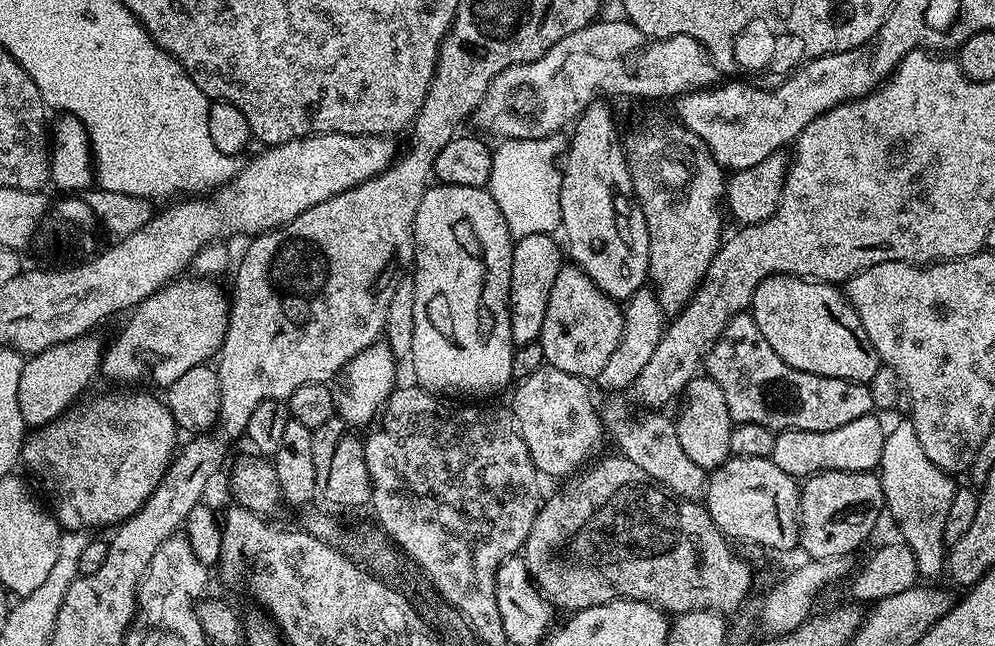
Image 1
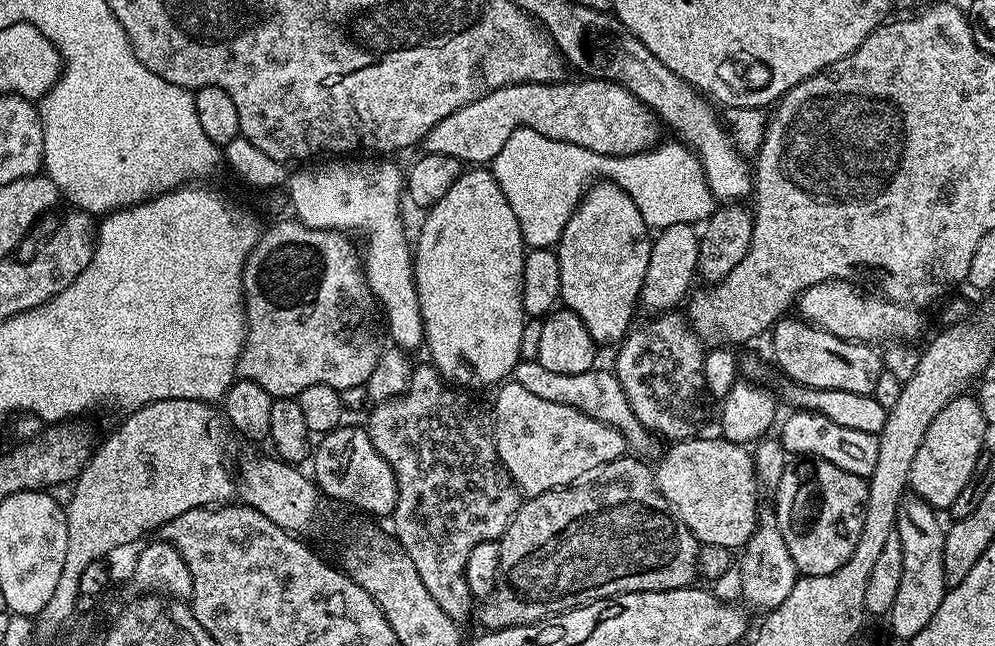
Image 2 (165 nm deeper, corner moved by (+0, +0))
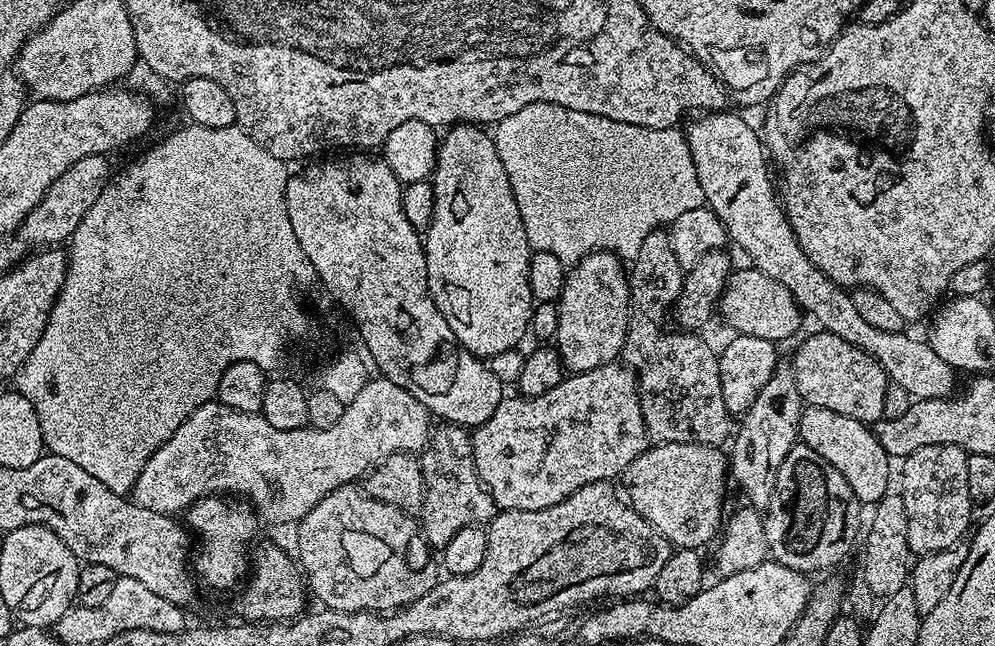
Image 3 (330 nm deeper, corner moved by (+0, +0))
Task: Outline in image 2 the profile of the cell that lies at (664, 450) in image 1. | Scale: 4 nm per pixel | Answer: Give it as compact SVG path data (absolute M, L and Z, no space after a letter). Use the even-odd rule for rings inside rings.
M520 359L512 369L511 379L518 386L530 390L530 394L546 398L546 402L562 402L564 406L582 409L590 418L598 418L598 422L606 422L615 428L631 447L633 444L636 448L648 448L652 444L653 437L648 429L640 425L634 410L630 410L630 402L618 382L615 371L593 370L582 374L554 374L554 370L546 370L537 359Z

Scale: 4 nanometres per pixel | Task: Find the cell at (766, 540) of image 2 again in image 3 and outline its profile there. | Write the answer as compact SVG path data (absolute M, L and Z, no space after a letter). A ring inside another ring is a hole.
M777 363L770 382L762 386L762 394L758 394L743 413L741 420L744 421L741 424L739 421L731 441L730 476L733 481L736 479L751 507L766 510L770 506L770 498L774 498L774 482L778 482L778 470L782 470L786 454L790 454L800 435L800 416L805 407L791 363Z

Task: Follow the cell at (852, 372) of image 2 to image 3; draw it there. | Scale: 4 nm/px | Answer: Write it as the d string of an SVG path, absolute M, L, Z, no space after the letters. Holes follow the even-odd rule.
M816 330L796 348L796 357L790 360L800 396L805 405L834 410L834 414L846 414L869 426L884 419L884 403L888 393L889 378L883 366L873 356L850 346L842 338L823 330Z

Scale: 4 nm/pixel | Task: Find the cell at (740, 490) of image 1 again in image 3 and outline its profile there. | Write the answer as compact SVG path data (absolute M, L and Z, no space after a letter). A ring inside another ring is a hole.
M656 442L622 473L623 491L632 509L676 548L703 549L703 544L715 541L721 531L726 516L724 479L729 479L730 464L720 451L710 444Z

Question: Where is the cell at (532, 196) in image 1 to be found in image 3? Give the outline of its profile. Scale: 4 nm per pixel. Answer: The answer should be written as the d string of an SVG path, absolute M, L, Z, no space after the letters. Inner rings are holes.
M531 104L495 125L494 139L518 202L518 214L522 214L529 248L554 254L565 266L578 263L591 252L612 252L630 262L651 232L671 225L686 210L705 207L688 138L679 127L654 130L566 110L557 104Z

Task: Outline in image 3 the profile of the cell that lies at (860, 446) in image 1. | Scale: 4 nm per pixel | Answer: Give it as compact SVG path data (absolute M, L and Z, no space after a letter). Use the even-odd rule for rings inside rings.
M808 406L800 416L799 439L810 446L810 450L822 454L822 458L826 458L826 462L830 462L830 466L834 466L834 470L838 470L838 474L842 474L846 482L850 482L850 490L854 490L861 505L874 506L888 495L893 461L869 425L854 418L846 418L846 414L834 414L834 410Z

